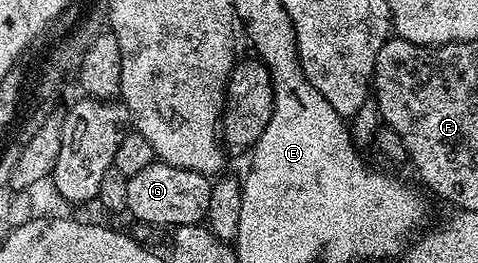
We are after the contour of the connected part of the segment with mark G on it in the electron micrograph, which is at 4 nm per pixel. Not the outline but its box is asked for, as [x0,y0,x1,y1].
[128,160,212,225]

